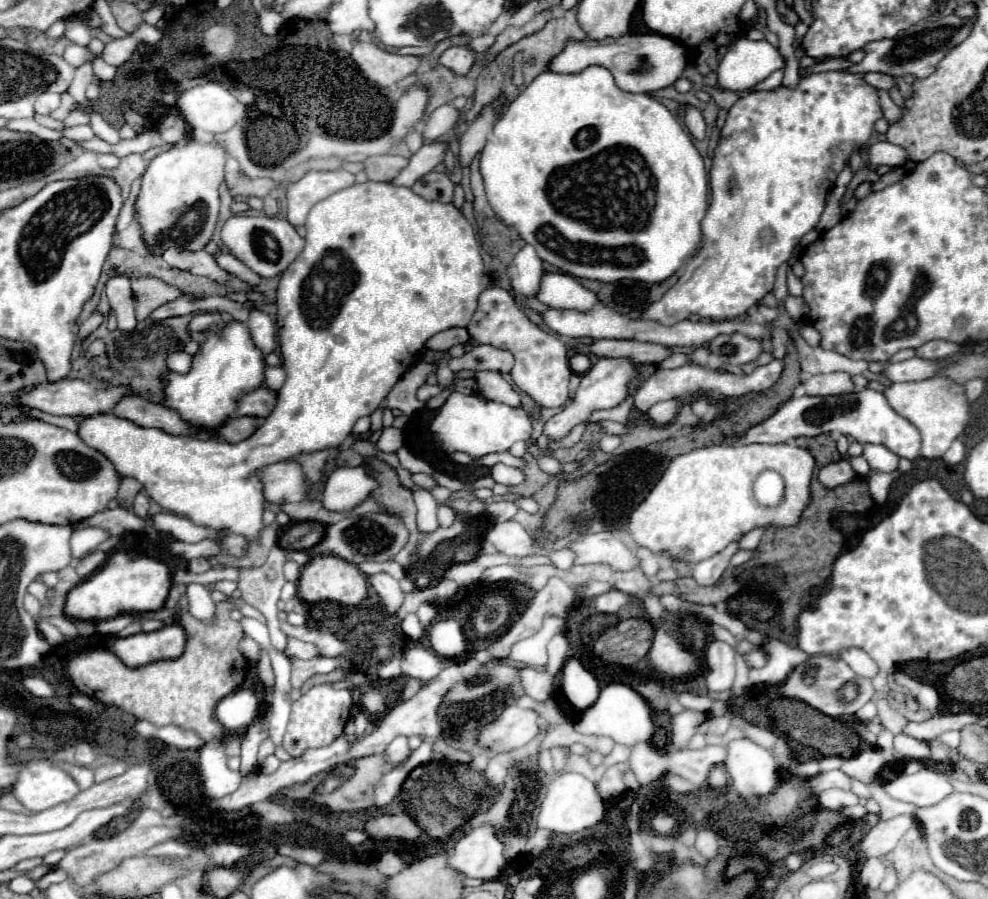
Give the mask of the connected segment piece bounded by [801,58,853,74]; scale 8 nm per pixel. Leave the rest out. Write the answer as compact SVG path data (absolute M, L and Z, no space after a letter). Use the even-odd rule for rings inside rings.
M837 58L837 60L829 60L825 64L815 64L813 68L807 68L807 70L801 70L801 74L809 74L809 72L819 72L819 70L845 70L845 68L851 68L853 62L849 58Z

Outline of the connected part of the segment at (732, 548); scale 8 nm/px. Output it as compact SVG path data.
M731 542L723 552L715 554L715 556L711 556L711 558L707 558L707 560L697 562L697 564L693 566L693 578L697 580L697 584L701 584L701 586L711 586L711 584L715 584L715 582L721 578L721 574L727 570L729 560L731 560L731 556L733 556L737 550L739 550L739 544L737 544L737 542Z

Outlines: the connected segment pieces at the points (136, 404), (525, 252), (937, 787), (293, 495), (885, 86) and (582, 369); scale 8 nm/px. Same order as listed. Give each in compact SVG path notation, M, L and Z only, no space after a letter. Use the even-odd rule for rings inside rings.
M127 396L113 408L113 414L121 416L125 420L133 420L135 424L141 424L145 428L161 428L175 436L195 434L201 438L211 438L211 434L207 434L207 432L199 432L199 434L193 432L181 420L181 416L177 416L177 412L173 412L161 404L155 404L147 398L141 398L141 396Z
M529 244L523 246L515 254L515 258L507 266L507 270L511 274L511 286L519 296L523 296L525 300L537 298L545 270L543 270L543 262L539 260L533 246L529 246Z
M923 768L911 776L897 776L891 782L883 784L891 798L909 802L909 804L937 804L953 792L951 782L935 770Z
M293 460L289 464L273 464L265 468L261 480L265 480L265 498L273 504L301 502L309 494L309 482L303 476L303 468Z
M869 72L869 74L865 74L865 80L869 80L869 84L873 84L879 90L891 90L893 86L897 86L895 78L885 76L885 74L873 74L873 72Z
M573 354L573 356L569 358L569 368L571 368L575 374L579 374L579 376L583 376L591 366L593 366L593 362L591 362L591 358L589 358L587 354Z

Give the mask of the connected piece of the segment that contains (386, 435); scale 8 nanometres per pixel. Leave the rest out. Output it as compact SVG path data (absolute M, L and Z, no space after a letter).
M383 428L379 440L377 440L377 448L381 452L395 452L397 448L401 448L401 430L397 428Z

